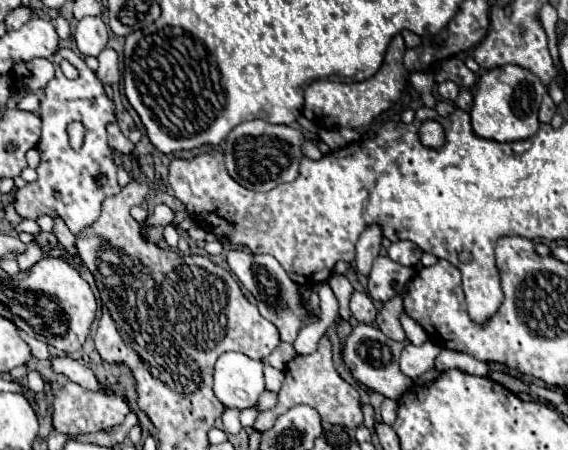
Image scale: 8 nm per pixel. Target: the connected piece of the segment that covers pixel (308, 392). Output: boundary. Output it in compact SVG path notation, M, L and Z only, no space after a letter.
M323 337L319 341L319 347L315 353L311 355L297 355L289 365L287 365L287 375L285 375L285 383L279 391L279 397L275 409L271 411L263 411L259 413L259 419L255 421L255 429L257 431L267 431L271 429L271 425L275 423L275 419L279 415L283 415L287 409L291 409L293 405L311 405L315 407L321 415L323 421L333 423L333 425L341 425L341 427L359 427L363 423L363 411L361 411L361 401L359 401L359 393L353 389L353 386L343 380L333 363L333 355L331 355L331 341L327 337Z

